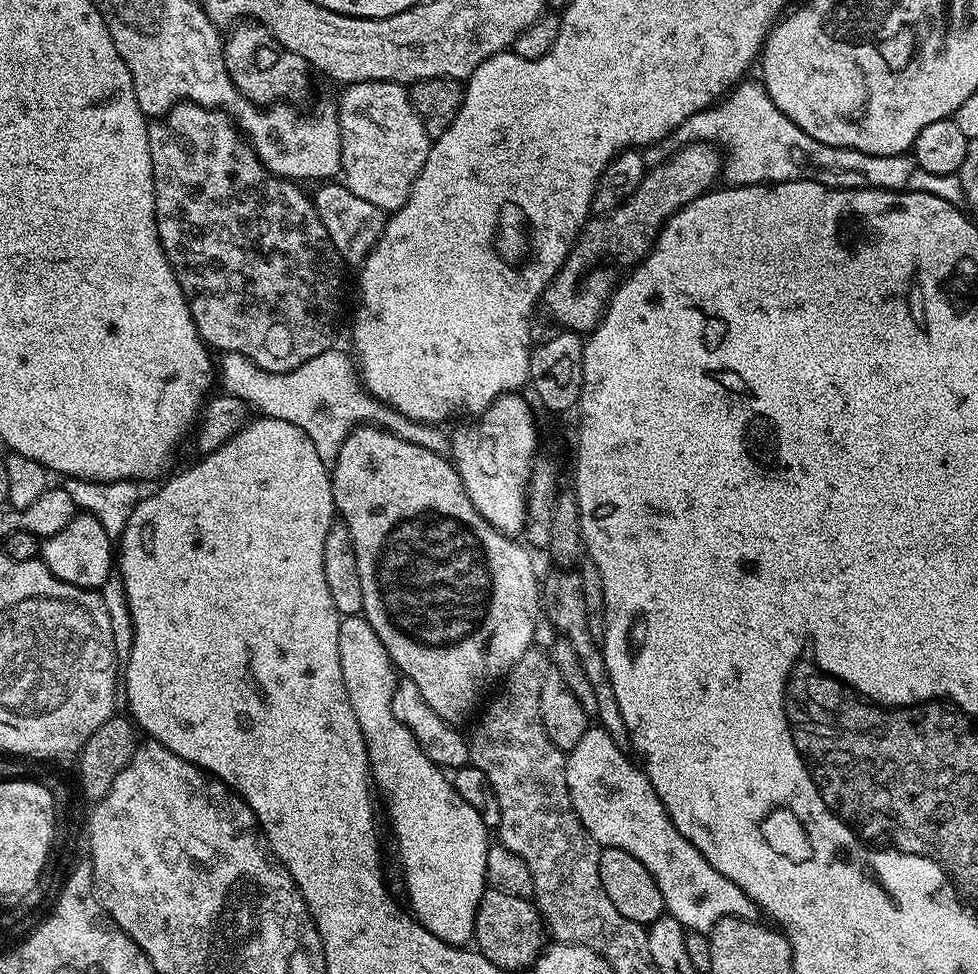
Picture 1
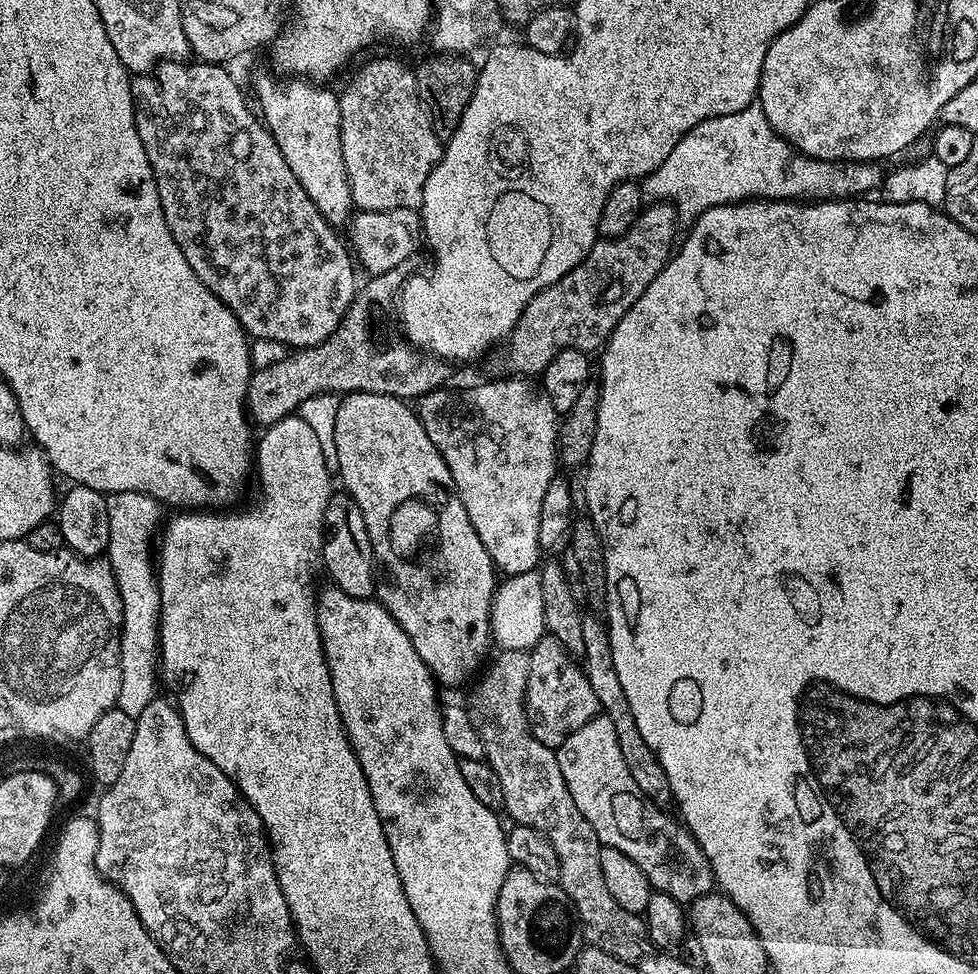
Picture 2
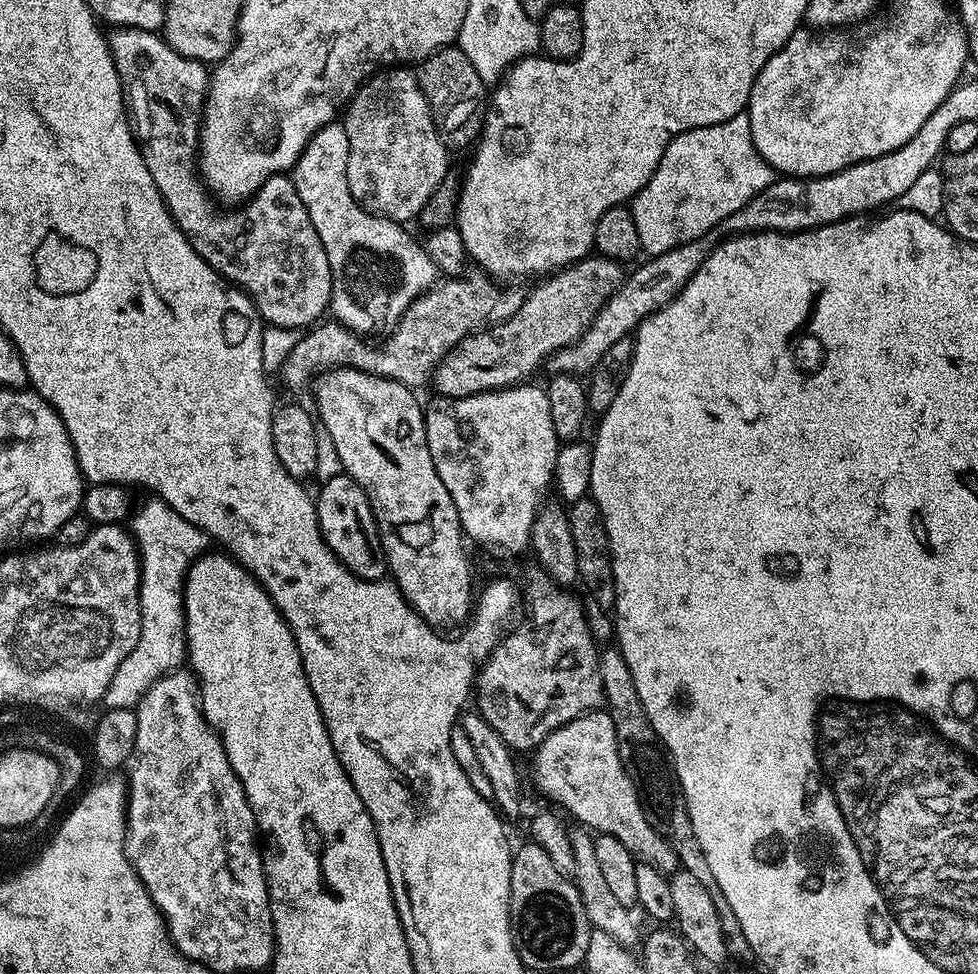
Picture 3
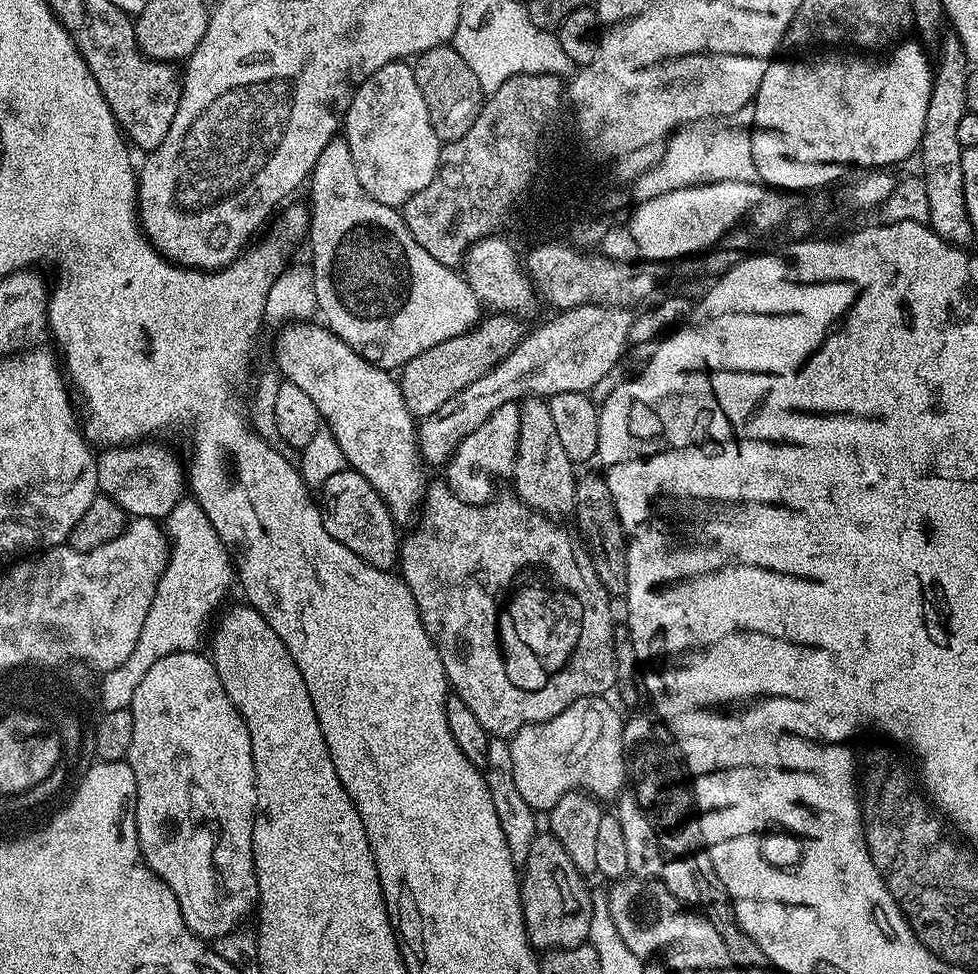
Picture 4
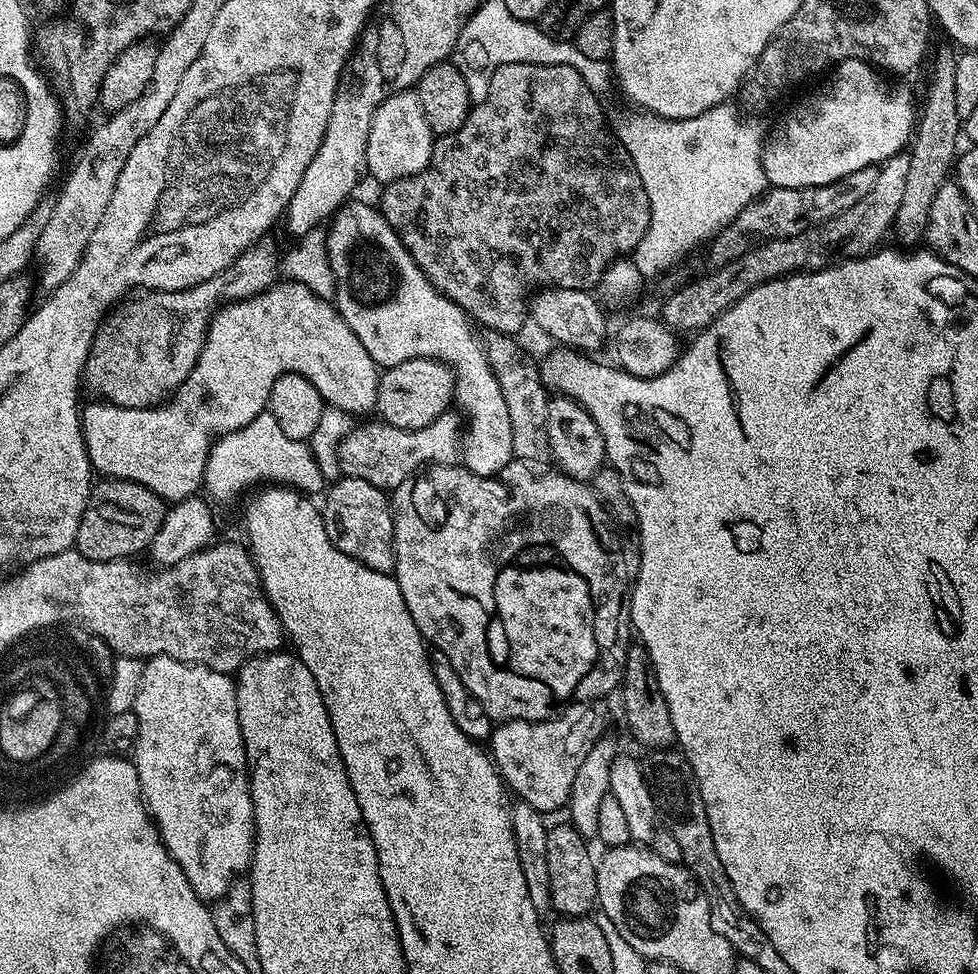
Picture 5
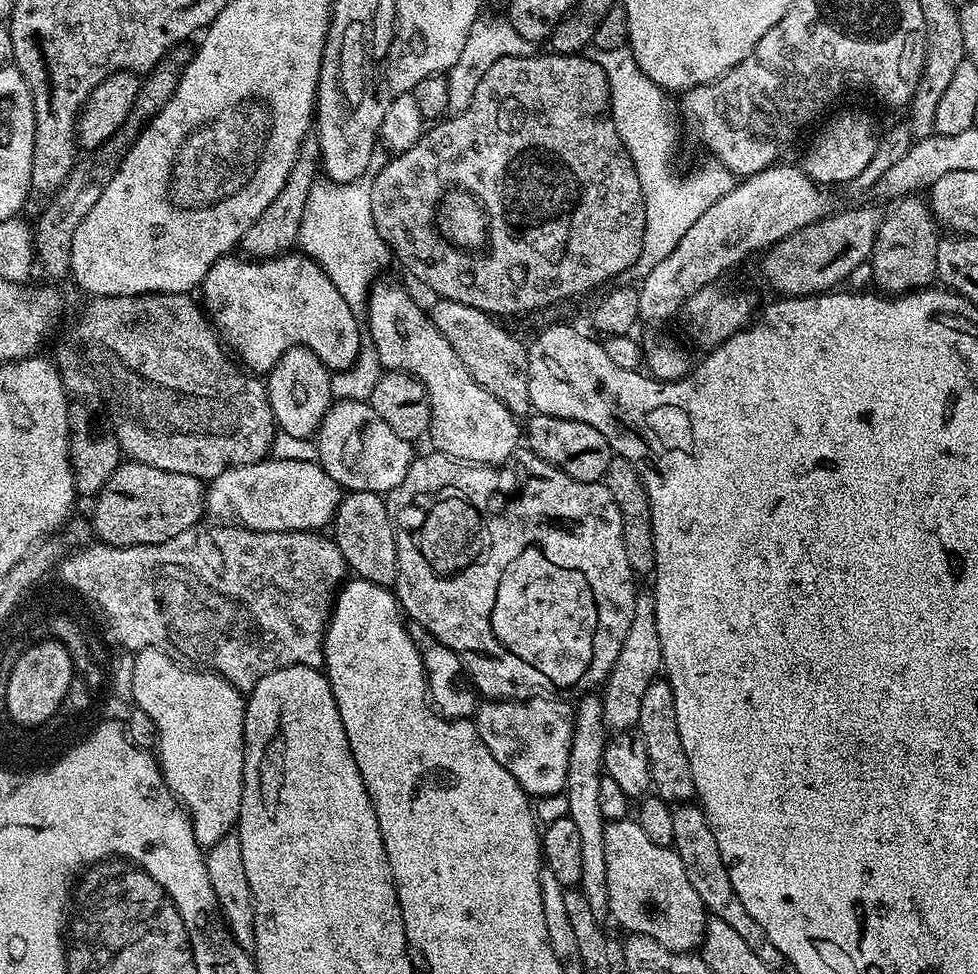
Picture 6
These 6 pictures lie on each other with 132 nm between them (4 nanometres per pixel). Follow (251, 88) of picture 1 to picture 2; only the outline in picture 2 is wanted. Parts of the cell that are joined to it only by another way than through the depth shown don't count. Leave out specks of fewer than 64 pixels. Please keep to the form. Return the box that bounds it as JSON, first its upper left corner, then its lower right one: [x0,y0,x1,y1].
[256,76,354,226]

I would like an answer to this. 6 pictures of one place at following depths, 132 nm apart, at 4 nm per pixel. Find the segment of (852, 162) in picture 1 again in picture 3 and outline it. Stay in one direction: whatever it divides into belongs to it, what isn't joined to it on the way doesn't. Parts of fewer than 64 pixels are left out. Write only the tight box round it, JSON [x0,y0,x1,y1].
[630,114,774,257]

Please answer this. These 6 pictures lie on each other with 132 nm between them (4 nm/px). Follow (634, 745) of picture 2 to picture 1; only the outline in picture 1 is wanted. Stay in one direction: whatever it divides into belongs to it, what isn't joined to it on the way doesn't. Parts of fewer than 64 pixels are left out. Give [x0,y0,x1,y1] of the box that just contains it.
[542,570,630,749]

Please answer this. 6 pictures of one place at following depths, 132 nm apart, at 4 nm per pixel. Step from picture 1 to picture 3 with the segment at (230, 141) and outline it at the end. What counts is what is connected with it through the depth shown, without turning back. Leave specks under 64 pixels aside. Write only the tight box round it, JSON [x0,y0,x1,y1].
[107,27,332,329]

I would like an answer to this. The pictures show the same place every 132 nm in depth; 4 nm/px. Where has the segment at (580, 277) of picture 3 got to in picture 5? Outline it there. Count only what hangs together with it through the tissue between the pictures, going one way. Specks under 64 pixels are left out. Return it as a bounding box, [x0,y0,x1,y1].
[375,358,456,432]

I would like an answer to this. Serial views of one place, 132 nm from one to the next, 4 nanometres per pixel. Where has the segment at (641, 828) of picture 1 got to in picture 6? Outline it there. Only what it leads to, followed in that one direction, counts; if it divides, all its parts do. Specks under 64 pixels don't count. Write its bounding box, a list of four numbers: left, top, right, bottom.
[474,698,573,798]

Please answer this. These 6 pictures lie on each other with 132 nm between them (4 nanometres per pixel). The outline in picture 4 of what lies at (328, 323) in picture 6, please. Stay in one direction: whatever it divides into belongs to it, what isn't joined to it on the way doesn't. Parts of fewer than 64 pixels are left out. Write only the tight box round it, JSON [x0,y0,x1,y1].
[96,322,426,526]

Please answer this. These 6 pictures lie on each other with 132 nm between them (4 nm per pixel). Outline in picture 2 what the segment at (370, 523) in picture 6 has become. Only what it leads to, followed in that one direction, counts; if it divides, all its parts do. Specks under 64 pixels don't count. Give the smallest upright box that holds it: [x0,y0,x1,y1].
[322,494,378,600]

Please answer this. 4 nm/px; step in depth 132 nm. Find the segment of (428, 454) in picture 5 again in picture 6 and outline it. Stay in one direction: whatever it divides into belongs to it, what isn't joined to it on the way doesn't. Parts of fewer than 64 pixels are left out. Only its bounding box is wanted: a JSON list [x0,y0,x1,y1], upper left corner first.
[314,400,414,492]

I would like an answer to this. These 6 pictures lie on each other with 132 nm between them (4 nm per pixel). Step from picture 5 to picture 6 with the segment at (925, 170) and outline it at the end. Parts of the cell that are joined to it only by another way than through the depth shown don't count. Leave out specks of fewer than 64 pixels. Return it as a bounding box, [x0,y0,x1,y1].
[868,194,938,295]

